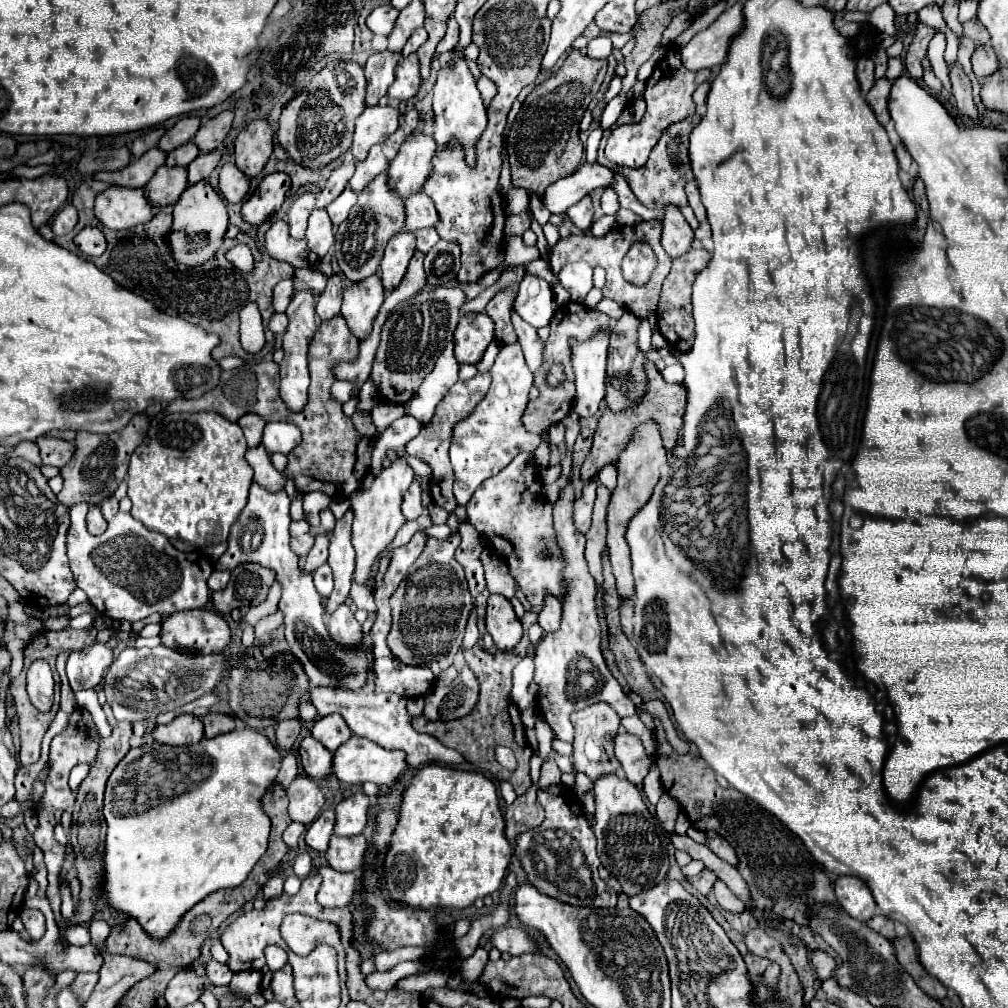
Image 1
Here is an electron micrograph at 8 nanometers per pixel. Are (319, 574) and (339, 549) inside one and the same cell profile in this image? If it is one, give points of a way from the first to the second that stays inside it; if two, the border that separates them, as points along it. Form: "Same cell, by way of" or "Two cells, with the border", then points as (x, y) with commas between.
Two cells, with the border (324, 599), (328, 598), (330, 596), (330, 593), (332, 593), (333, 591), (333, 573), (331, 572), (330, 566), (327, 564)

